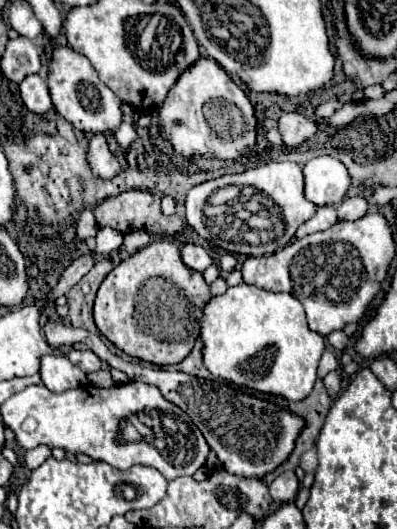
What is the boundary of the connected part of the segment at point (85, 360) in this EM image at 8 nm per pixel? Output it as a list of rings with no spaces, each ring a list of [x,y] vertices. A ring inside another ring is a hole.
[[[70,349],[68,351],[68,359],[80,367],[84,373],[94,373],[94,371],[100,371],[102,369],[102,361],[96,353],[92,351],[76,351],[76,349]]]

